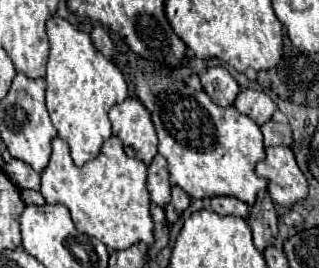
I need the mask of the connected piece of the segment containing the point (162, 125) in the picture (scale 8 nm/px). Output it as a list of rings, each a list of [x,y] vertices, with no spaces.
[[[132,74],[134,84],[134,96],[142,102],[142,106],[150,112],[152,122],[156,126],[158,134],[158,152],[168,162],[170,182],[180,186],[188,196],[192,198],[212,198],[212,196],[236,196],[238,200],[252,206],[252,200],[256,200],[256,192],[260,188],[266,188],[266,180],[258,178],[254,172],[254,164],[264,158],[264,144],[262,144],[262,132],[254,120],[240,114],[234,106],[218,106],[210,100],[210,96],[200,90],[196,92],[188,84],[178,84],[168,74]]]

